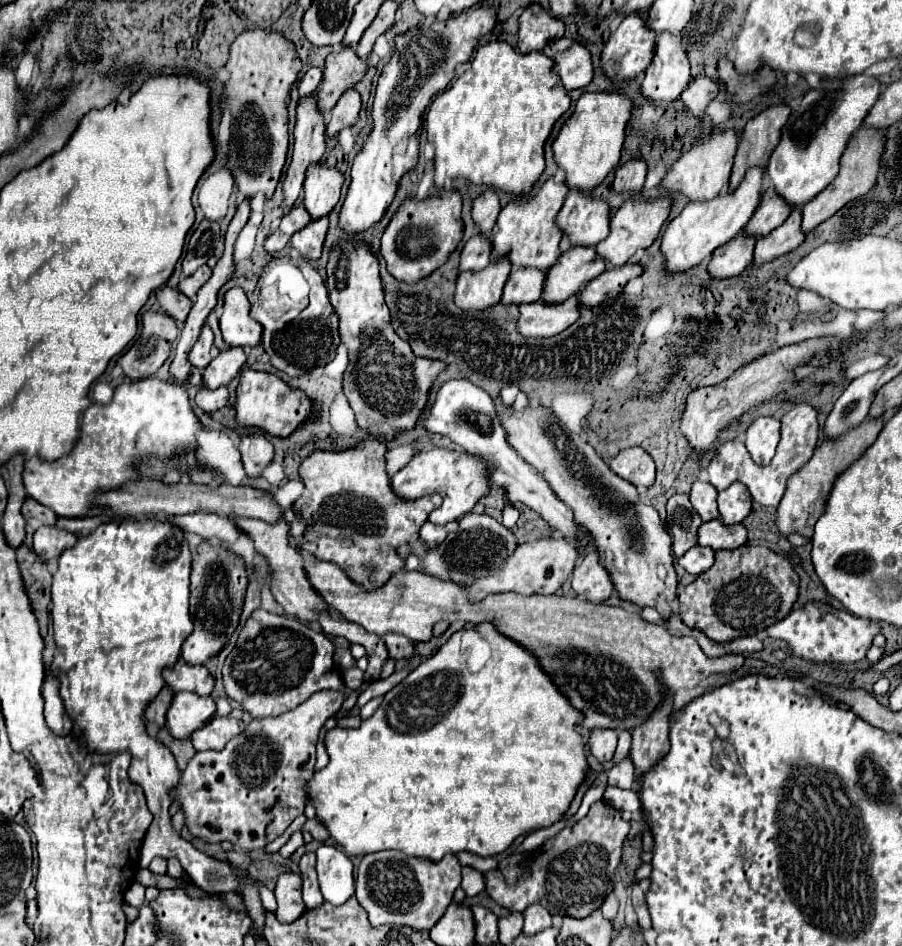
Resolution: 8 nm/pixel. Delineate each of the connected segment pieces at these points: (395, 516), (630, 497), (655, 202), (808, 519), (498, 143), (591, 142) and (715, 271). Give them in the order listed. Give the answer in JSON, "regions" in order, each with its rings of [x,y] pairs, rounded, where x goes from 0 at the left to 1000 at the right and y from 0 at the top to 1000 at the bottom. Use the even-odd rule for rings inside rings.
{"regions":[[[[417,464],[375,479],[348,477],[333,492],[339,521],[326,532],[326,540],[335,544],[335,551],[322,553],[322,563],[330,570],[333,580],[344,582],[355,593],[375,595],[404,621],[424,618],[435,606],[446,601],[448,595],[439,578],[461,572],[477,540],[490,532],[488,523],[475,523],[461,530],[441,527],[432,517],[426,479],[428,470]],[[386,570],[390,574],[379,574]]],[[[563,430],[554,432],[554,445],[563,458],[563,468],[572,475],[572,479],[588,489],[603,506],[605,511],[612,515],[612,519],[619,523],[619,527],[623,527],[634,540],[636,540],[636,549],[641,555],[645,555],[659,570],[659,576],[665,585],[665,593],[672,601],[676,601],[676,610],[678,616],[683,621],[683,625],[687,627],[690,633],[696,633],[710,642],[725,642],[729,644],[729,648],[734,652],[741,652],[745,648],[745,637],[749,633],[749,604],[747,604],[747,589],[743,582],[745,570],[743,566],[736,561],[729,540],[718,534],[712,532],[707,527],[707,519],[703,513],[698,513],[696,508],[690,508],[690,504],[685,504],[670,487],[667,483],[659,477],[659,473],[647,466],[643,460],[634,458],[627,453],[627,449],[610,434],[603,430],[585,430],[579,437],[572,437]]],[[[729,208],[729,210],[721,210],[721,212],[694,212],[676,232],[676,248],[665,259],[661,259],[663,272],[667,272],[672,276],[672,282],[676,282],[676,284],[683,280],[696,278],[698,272],[703,272],[707,265],[712,265],[725,257],[741,225],[743,225],[741,208]]],[[[960,443],[953,451],[929,462],[927,466],[911,466],[911,470],[902,477],[900,485],[885,500],[880,500],[874,506],[874,517],[863,534],[863,544],[858,551],[863,563],[869,570],[878,563],[889,566],[894,570],[900,568],[905,551],[916,538],[916,530],[918,530],[918,523],[925,515],[925,508],[929,506],[931,500],[936,500],[945,489],[949,489],[958,481],[958,477],[971,466],[973,458],[978,456],[978,449],[980,449],[978,443]]],[[[548,43],[528,52],[521,73],[494,96],[483,100],[472,124],[475,149],[483,158],[481,193],[486,200],[490,200],[494,191],[514,189],[541,200],[548,198],[561,204],[572,204],[574,208],[590,202],[590,196],[603,181],[603,151],[612,138],[612,132],[632,115],[632,103],[621,84],[610,77],[610,69],[612,64],[605,58],[594,54],[579,58],[563,45]]],[[[645,98],[636,119],[623,132],[619,145],[612,151],[614,170],[627,183],[627,196],[634,202],[659,202],[676,181],[687,172],[687,158],[692,151],[692,134],[698,126],[698,105],[678,98]]],[[[818,246],[816,253],[807,255],[789,267],[785,276],[785,291],[789,295],[807,295],[820,291],[834,278],[836,257],[836,251],[825,251],[823,246]]]]}

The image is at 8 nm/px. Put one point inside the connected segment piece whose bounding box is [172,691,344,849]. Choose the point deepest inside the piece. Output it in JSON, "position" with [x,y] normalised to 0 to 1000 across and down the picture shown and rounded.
{"position":[275,838]}

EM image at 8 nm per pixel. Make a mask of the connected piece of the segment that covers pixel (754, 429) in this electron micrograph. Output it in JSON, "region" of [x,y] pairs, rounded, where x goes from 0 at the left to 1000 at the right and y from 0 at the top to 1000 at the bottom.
{"region":[[[840,441],[827,453],[827,475],[838,492],[851,492],[865,466],[865,445],[858,441]]]}

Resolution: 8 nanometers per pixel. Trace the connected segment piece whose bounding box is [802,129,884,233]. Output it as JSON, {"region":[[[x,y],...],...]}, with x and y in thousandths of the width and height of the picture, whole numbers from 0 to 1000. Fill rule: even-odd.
{"region":[[[951,136],[942,145],[942,149],[940,149],[940,153],[931,166],[929,187],[911,204],[907,204],[907,208],[902,208],[902,212],[894,215],[889,221],[889,244],[891,246],[900,244],[902,240],[907,240],[916,232],[920,232],[920,227],[925,227],[929,221],[933,221],[940,212],[956,208],[958,204],[962,204],[967,200],[971,185],[973,185],[973,179],[976,179],[978,158],[980,158],[980,147],[978,147],[973,136]]]}

